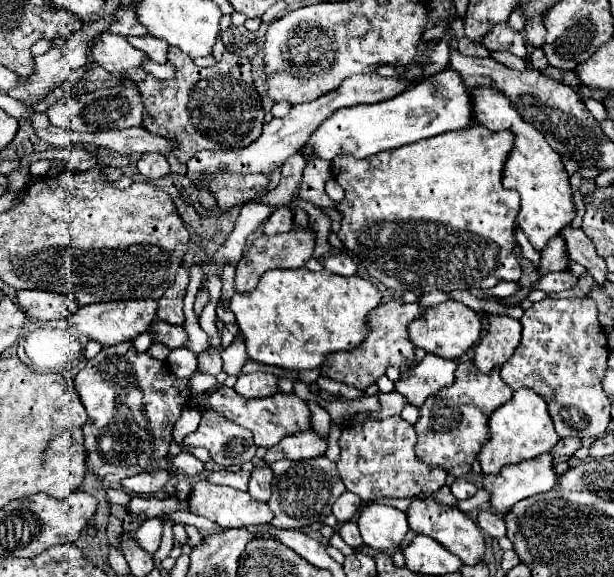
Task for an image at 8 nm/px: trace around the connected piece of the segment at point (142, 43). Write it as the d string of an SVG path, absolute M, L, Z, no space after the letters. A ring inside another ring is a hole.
M142 35L142 37L128 37L128 43L132 43L132 47L136 47L138 51L144 51L144 55L148 55L150 61L166 63L168 43L164 43L162 39L156 39L152 35Z

